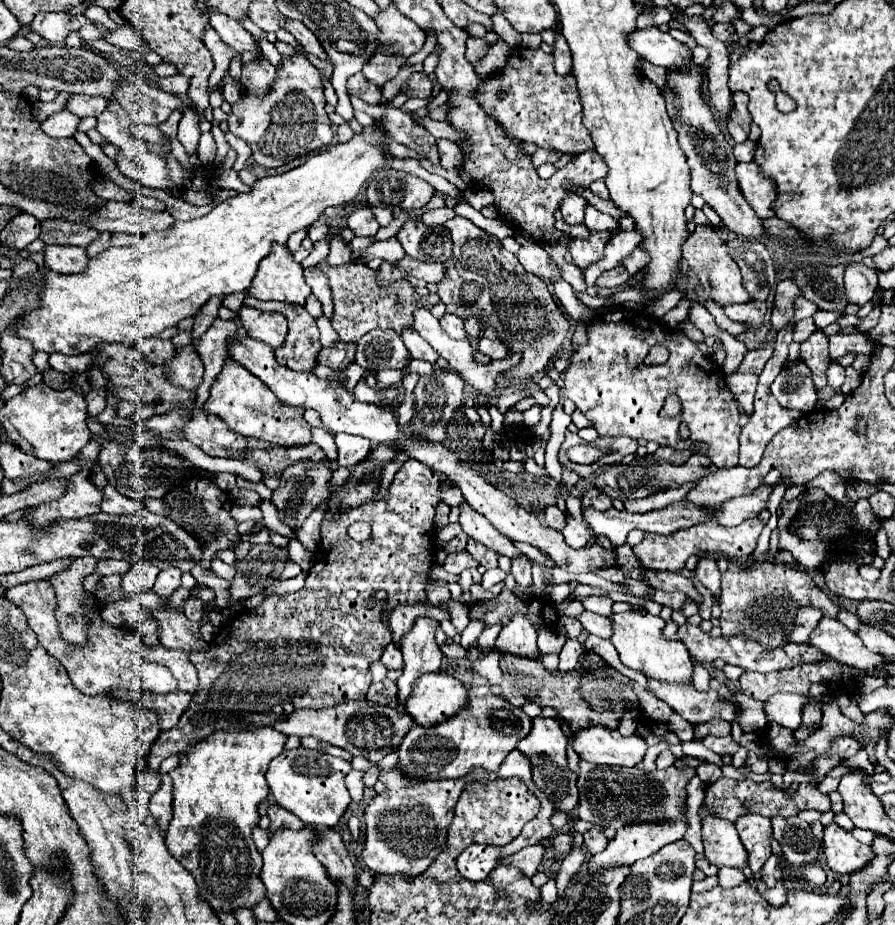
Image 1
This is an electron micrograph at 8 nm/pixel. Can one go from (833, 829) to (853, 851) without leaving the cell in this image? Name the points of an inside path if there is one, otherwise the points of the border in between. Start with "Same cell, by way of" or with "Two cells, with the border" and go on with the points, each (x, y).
Same cell, by way of (834, 836)

